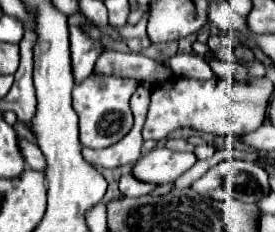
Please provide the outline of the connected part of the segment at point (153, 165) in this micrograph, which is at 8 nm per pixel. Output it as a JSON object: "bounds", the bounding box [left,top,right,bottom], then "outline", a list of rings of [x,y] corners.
{"bounds":[131,147,197,185],"outline":[[[157,147],[133,165],[131,175],[135,175],[135,179],[139,179],[143,183],[153,183],[153,185],[173,183],[195,161],[197,161],[197,157],[193,153],[177,153],[177,151],[169,151],[165,147]]]}

